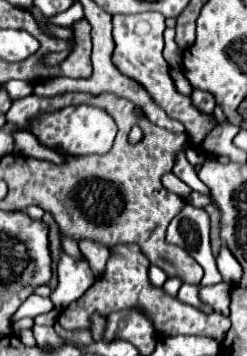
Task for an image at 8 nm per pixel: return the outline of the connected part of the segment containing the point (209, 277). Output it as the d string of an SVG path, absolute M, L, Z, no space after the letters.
M186 203L182 211L170 221L166 241L188 251L204 269L202 285L216 285L222 275L216 267L216 259L210 251L210 219L208 213L192 203Z

